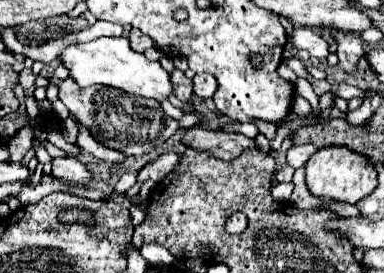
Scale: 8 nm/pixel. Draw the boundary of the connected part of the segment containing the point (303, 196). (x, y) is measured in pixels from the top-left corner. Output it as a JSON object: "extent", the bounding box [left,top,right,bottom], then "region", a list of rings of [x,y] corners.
{"extent":[289,167,338,209],"region":[[[304,167],[295,170],[293,175],[294,190],[289,198],[289,203],[299,209],[314,209],[322,205],[334,205],[338,201],[330,198],[319,198],[313,196],[305,183]]]}

